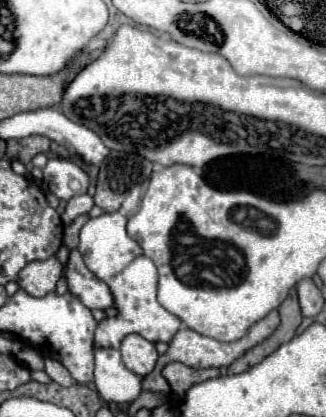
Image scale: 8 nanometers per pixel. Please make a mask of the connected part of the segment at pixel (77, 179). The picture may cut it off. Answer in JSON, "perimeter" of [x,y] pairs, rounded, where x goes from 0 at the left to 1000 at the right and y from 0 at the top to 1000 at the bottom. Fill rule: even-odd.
{"perimeter":[[[163,376],[144,386],[132,405],[132,434],[163,468],[199,482],[230,468],[267,463],[273,448],[267,415],[224,386],[187,376]]]}

